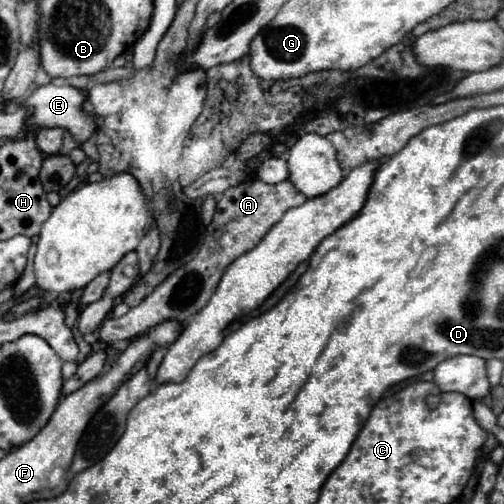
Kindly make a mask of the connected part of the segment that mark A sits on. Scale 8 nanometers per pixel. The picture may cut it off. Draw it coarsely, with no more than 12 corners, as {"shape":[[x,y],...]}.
{"shape":[[290,181],[216,195],[200,253],[100,325],[112,345],[186,327],[224,269],[306,201]]}

